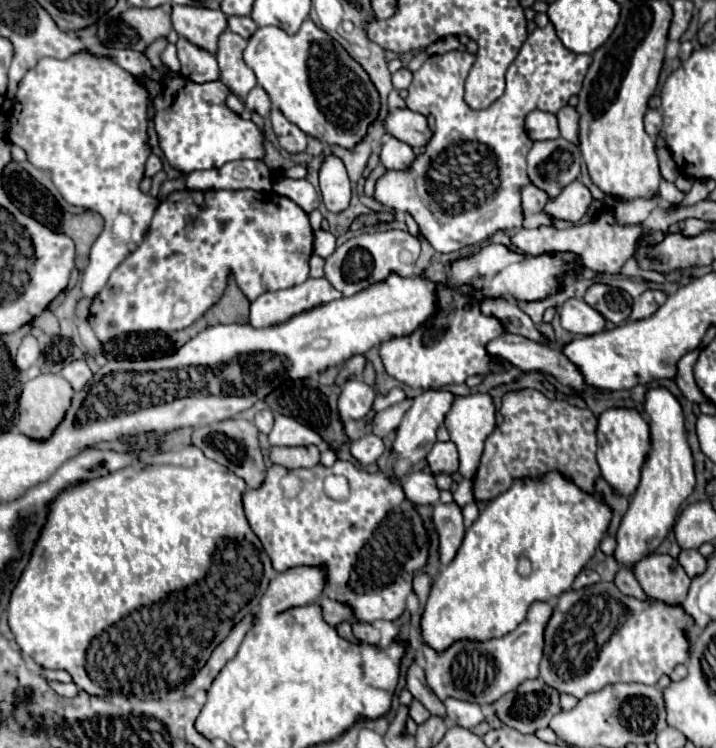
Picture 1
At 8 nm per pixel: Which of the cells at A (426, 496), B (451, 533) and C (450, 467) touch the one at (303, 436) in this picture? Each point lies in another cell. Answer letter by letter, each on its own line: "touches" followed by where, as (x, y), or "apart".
A: apart
B: apart
C: apart

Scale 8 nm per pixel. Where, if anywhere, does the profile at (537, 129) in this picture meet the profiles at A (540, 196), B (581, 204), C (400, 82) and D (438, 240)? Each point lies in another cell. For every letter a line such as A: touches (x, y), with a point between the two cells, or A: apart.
A: apart
B: apart
C: apart
D: touches (527, 115)

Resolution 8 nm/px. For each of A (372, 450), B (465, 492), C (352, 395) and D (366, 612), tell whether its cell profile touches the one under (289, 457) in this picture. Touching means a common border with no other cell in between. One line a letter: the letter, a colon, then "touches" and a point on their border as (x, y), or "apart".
A: apart
B: apart
C: apart
D: touches (294, 468)

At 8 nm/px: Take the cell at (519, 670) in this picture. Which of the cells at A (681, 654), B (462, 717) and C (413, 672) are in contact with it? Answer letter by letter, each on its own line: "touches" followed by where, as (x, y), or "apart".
A: touches (544, 638)
B: touches (464, 700)
C: touches (427, 683)

